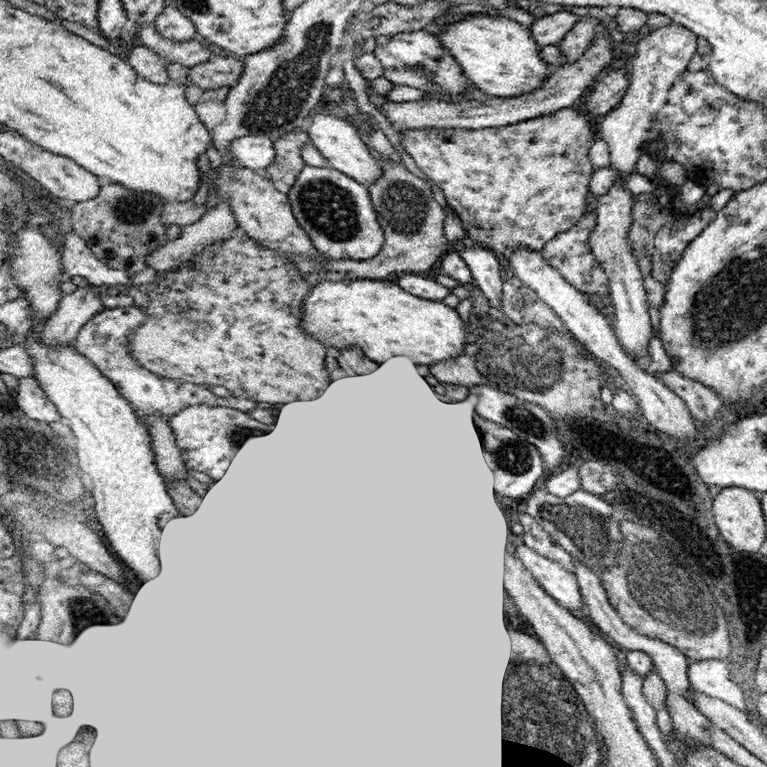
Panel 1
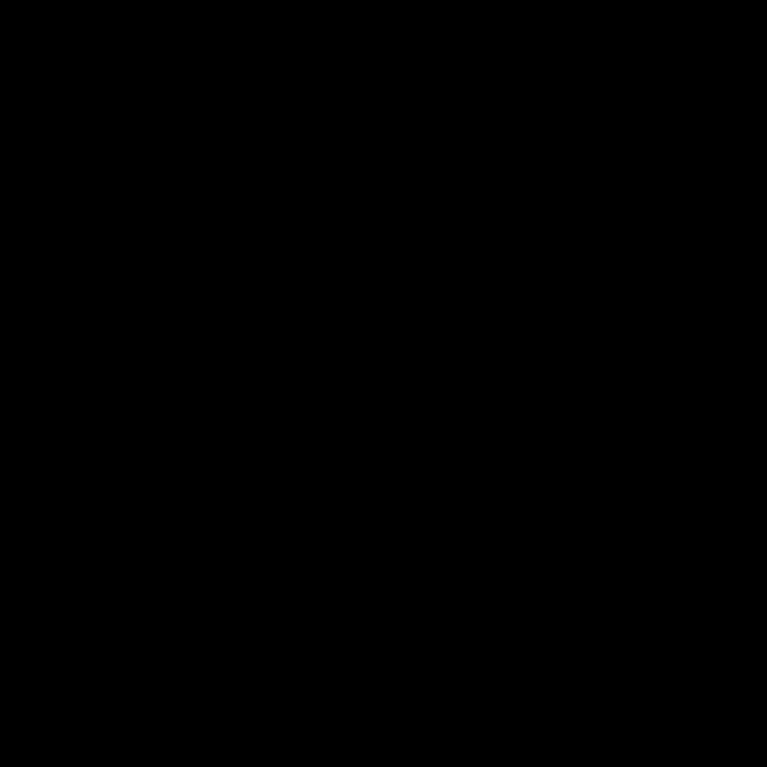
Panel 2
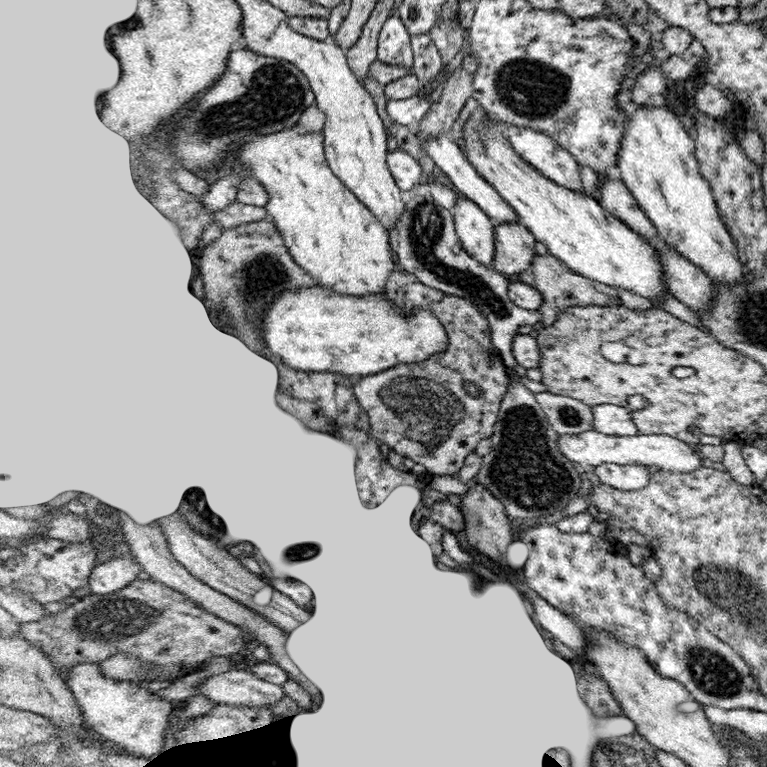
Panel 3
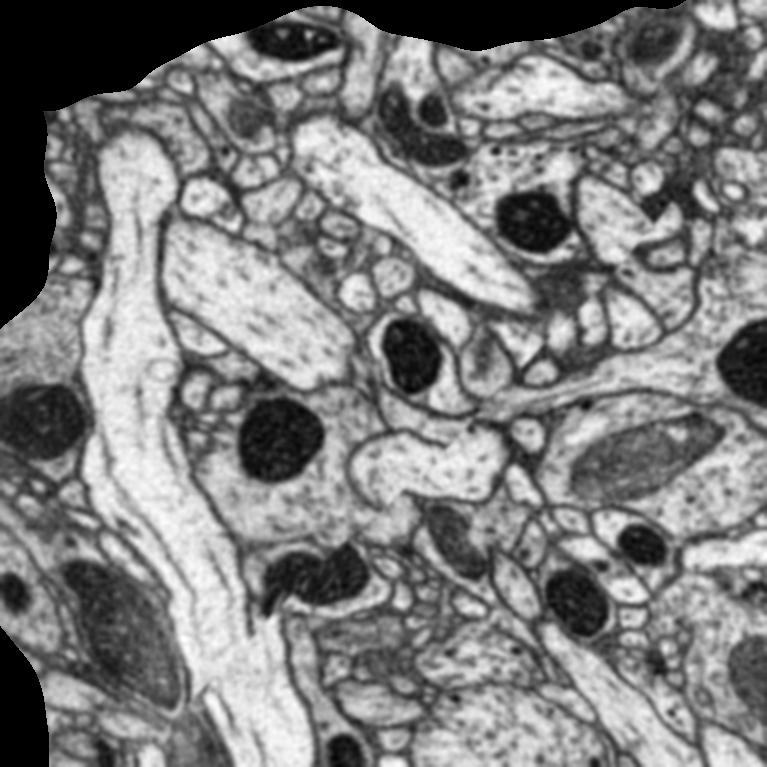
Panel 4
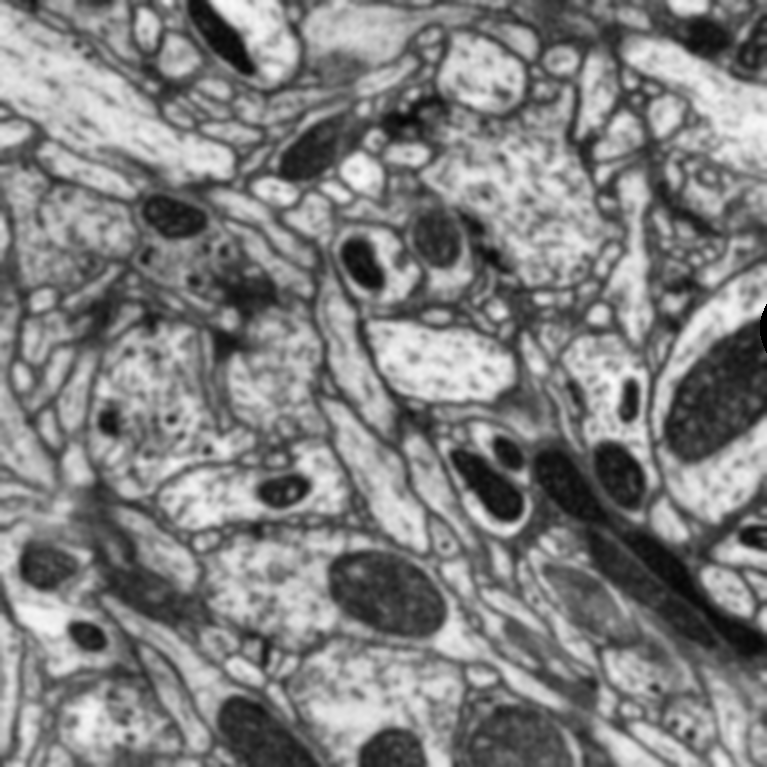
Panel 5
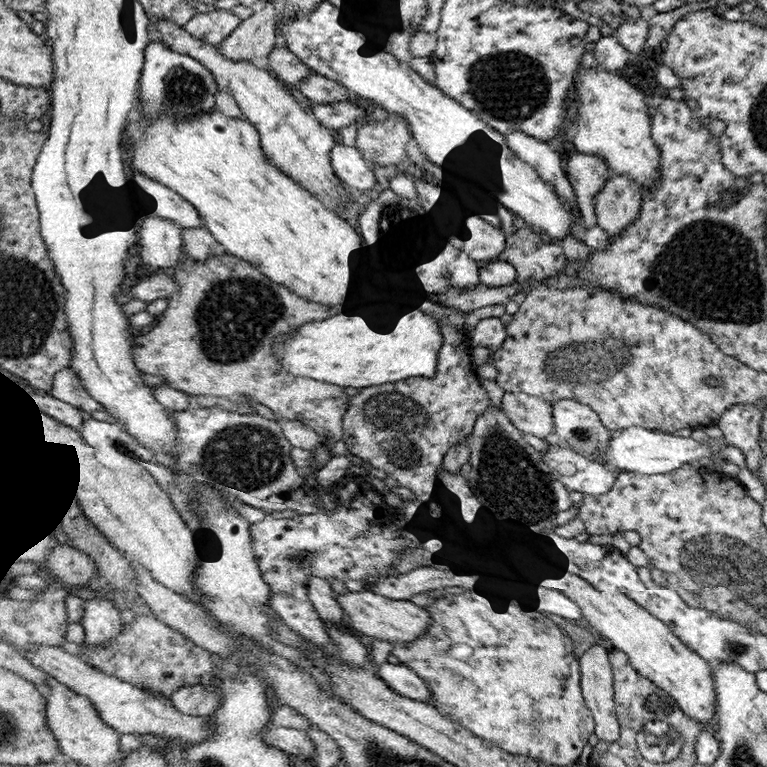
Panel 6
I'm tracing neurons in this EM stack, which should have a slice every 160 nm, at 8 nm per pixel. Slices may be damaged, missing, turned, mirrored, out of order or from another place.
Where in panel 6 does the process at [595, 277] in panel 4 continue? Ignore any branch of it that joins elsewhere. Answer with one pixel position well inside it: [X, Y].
[617, 204]

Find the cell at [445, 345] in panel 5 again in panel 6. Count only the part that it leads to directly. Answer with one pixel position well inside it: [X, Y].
[370, 346]

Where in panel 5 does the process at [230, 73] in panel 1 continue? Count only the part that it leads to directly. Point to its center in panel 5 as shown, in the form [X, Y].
[234, 133]

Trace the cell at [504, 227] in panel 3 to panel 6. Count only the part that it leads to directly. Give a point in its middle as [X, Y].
[483, 241]

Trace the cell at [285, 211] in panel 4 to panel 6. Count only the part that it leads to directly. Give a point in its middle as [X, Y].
[257, 37]

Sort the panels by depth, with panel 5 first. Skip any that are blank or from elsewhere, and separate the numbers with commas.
5, 1, 4, 6, 3

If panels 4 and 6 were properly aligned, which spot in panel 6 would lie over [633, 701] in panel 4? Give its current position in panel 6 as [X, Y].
[621, 598]

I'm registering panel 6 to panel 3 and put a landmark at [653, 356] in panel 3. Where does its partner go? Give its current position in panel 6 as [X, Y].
[604, 325]

